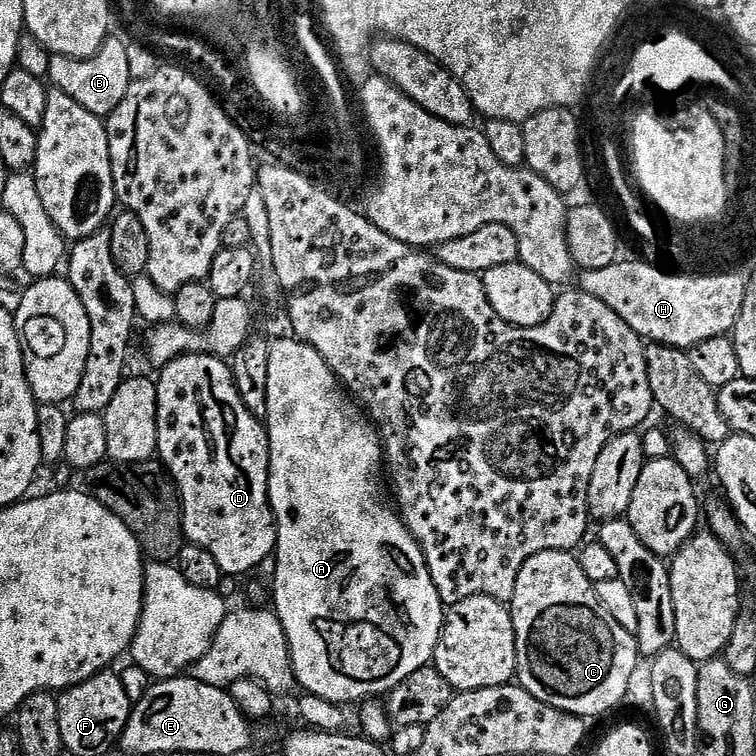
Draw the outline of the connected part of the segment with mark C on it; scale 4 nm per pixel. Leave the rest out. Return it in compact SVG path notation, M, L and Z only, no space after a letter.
M539 552L531 556L516 575L514 594L510 601L510 611L514 622L514 634L516 635L515 679L521 688L525 688L527 692L534 694L534 698L538 698L558 710L585 718L600 716L603 712L608 712L611 708L616 708L623 702L624 695L627 694L628 687L632 684L632 675L636 672L636 660L638 661L636 637L633 633L622 630L622 626L618 626L618 622L614 622L614 618L610 618L610 614L606 614L602 602L598 602L594 585L586 578L586 574L582 574L579 559L572 552Z

